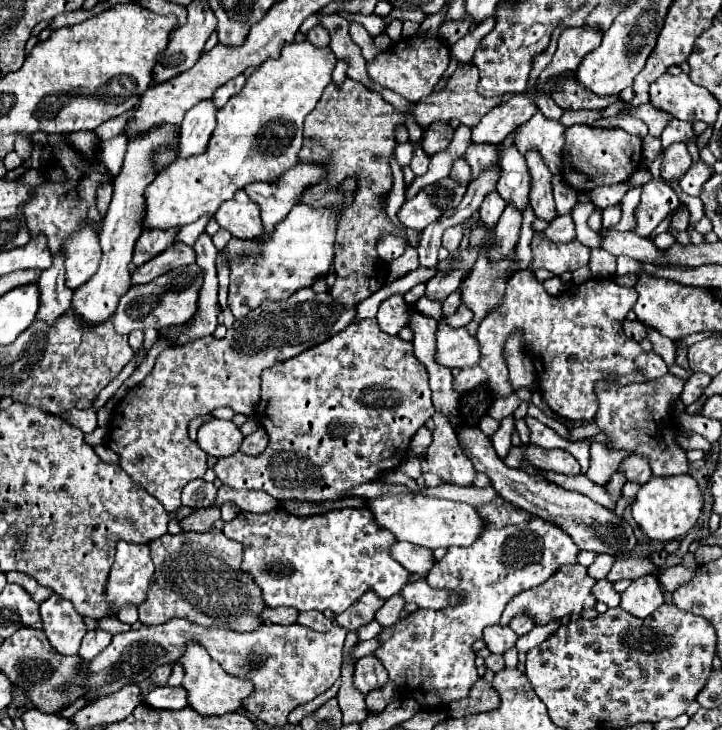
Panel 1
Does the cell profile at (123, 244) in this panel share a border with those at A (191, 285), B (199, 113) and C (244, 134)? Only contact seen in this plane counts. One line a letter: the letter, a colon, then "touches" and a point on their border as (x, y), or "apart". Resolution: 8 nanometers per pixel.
A: touches (118, 301)
B: touches (178, 141)
C: touches (145, 200)

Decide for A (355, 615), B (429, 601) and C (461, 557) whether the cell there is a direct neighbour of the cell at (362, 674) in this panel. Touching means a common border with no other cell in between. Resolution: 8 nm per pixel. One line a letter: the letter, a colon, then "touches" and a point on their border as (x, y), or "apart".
A: apart
B: apart
C: touches (382, 665)

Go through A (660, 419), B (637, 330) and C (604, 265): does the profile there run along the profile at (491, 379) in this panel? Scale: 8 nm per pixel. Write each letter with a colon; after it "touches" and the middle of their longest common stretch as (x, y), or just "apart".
A: touches (620, 384)
B: touches (625, 334)
C: touches (603, 277)

